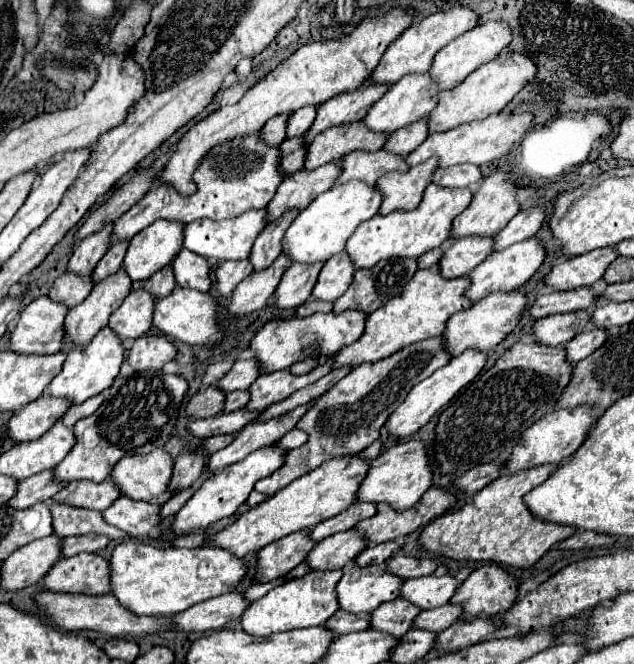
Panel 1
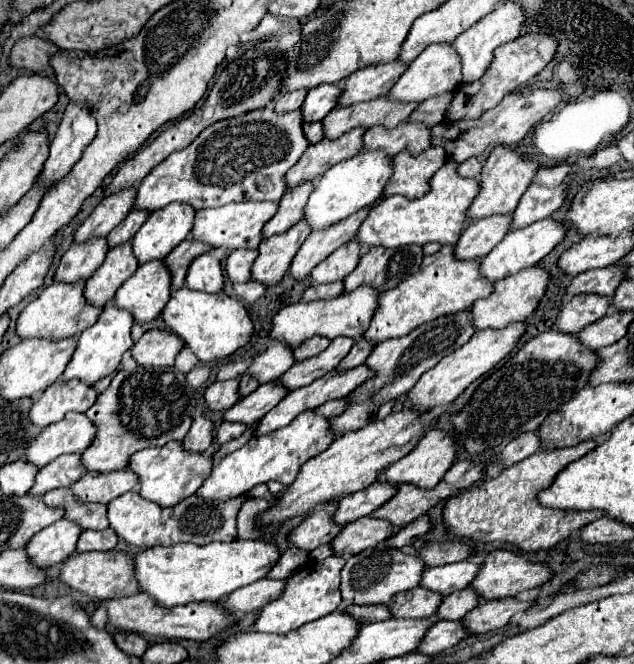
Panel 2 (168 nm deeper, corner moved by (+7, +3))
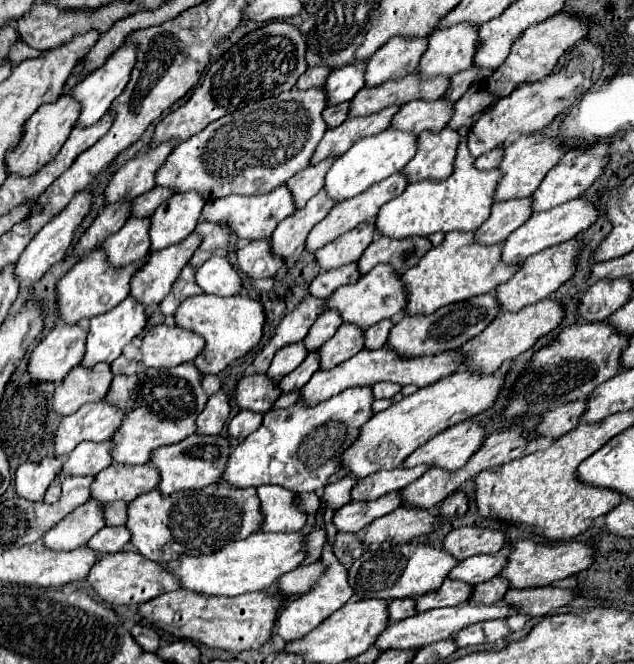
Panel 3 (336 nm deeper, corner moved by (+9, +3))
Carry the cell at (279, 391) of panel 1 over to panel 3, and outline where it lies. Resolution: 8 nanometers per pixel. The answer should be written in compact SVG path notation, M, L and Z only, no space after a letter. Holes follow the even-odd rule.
M342 324L336 334L318 350L320 370L330 370L358 354L364 348L362 336L364 332L360 328L354 328L354 324Z

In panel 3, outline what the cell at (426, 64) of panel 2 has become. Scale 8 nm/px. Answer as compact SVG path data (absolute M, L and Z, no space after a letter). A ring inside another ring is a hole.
M456 24L452 28L434 30L428 36L428 48L420 58L420 78L450 78L462 70L468 70L472 66L476 44L478 36L476 26L472 24Z

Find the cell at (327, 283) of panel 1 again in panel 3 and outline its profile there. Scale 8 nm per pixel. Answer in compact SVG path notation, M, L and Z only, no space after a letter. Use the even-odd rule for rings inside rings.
M360 224L342 238L326 244L316 252L316 262L322 270L334 270L352 262L358 262L362 252L370 246L374 238L374 224Z

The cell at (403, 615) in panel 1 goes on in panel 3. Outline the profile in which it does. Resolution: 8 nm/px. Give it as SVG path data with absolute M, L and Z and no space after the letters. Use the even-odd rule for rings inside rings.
M444 580L438 590L414 598L416 610L426 612L426 610L432 610L432 608L456 606L456 604L462 604L464 600L468 600L470 592L472 592L470 584L462 584L458 580Z

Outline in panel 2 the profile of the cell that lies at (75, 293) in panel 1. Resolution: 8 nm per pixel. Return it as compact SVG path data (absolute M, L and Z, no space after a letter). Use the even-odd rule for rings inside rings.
M92 238L82 244L72 244L68 252L62 256L54 280L62 282L76 282L80 278L90 278L100 264L104 262L108 252L108 242L106 238Z

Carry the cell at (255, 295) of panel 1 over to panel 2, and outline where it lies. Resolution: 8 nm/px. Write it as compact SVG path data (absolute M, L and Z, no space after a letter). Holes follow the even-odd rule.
M300 220L288 232L280 236L270 236L262 240L260 254L252 266L252 280L262 282L266 286L278 284L282 276L288 272L292 258L308 236L308 224Z

